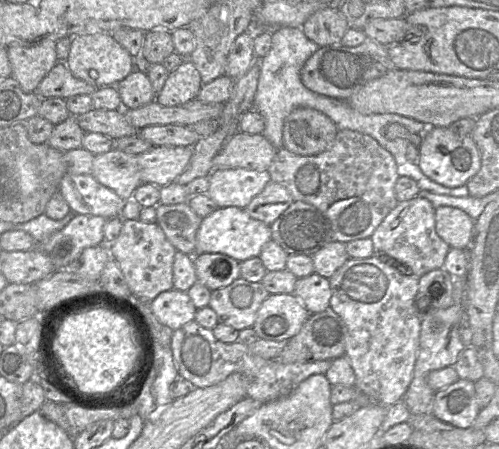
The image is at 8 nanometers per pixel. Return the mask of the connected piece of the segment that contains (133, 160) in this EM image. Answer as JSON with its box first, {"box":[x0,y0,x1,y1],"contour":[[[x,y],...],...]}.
{"box":[91,149,142,201],"contour":[[[117,149],[95,155],[91,174],[123,201],[132,199],[135,190],[142,184],[137,155]]]}

